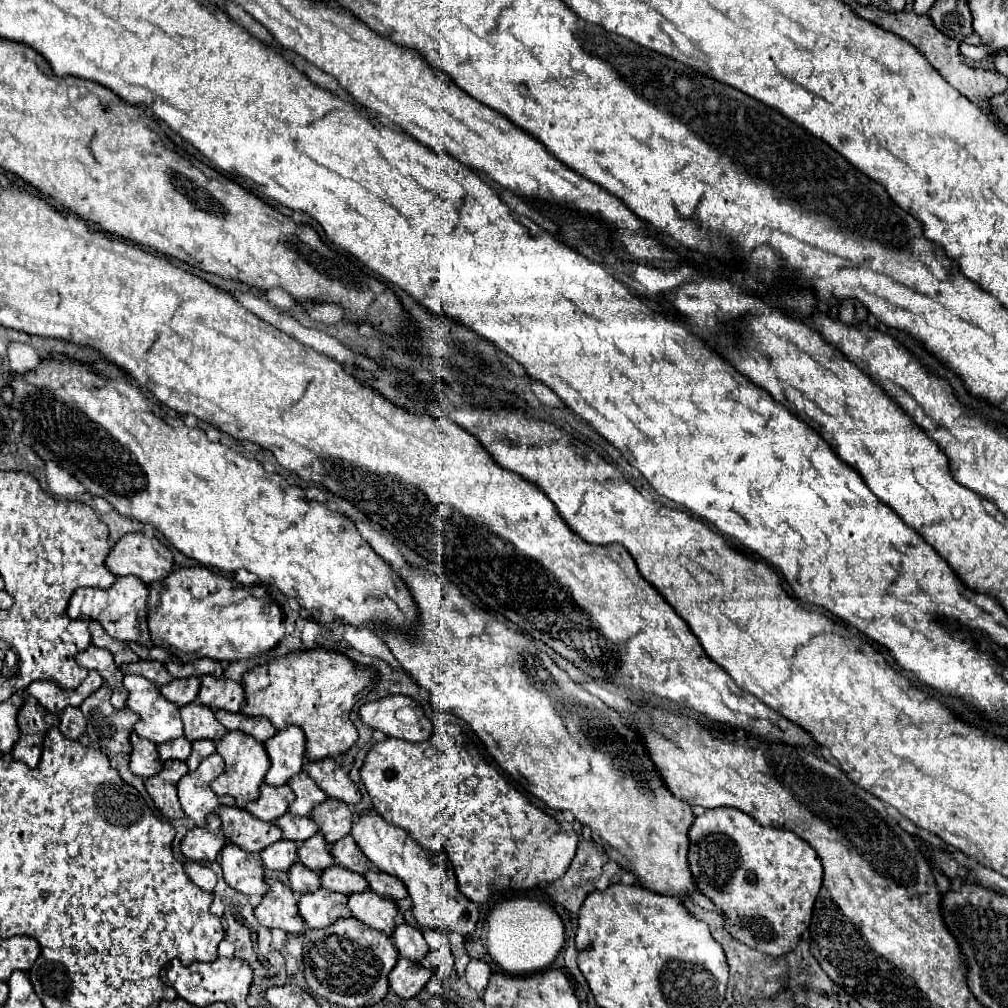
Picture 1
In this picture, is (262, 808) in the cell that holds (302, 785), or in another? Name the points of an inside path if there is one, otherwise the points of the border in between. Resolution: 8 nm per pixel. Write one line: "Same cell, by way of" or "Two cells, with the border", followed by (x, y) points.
Two cells, with the border (288, 784), (289, 787), (291, 787), (291, 789), (295, 792), (295, 800), (293, 801), (293, 803), (291, 803), (291, 806), (289, 807), (289, 812)

